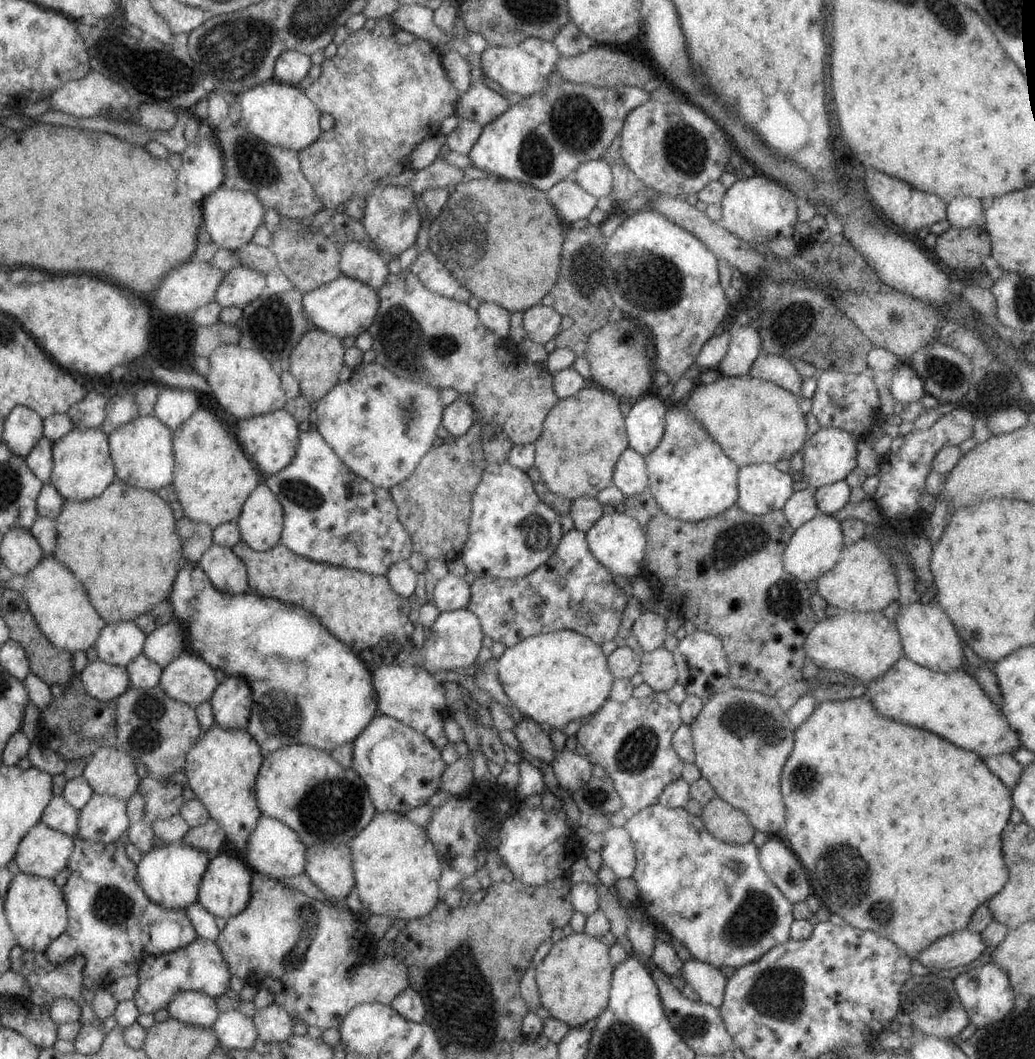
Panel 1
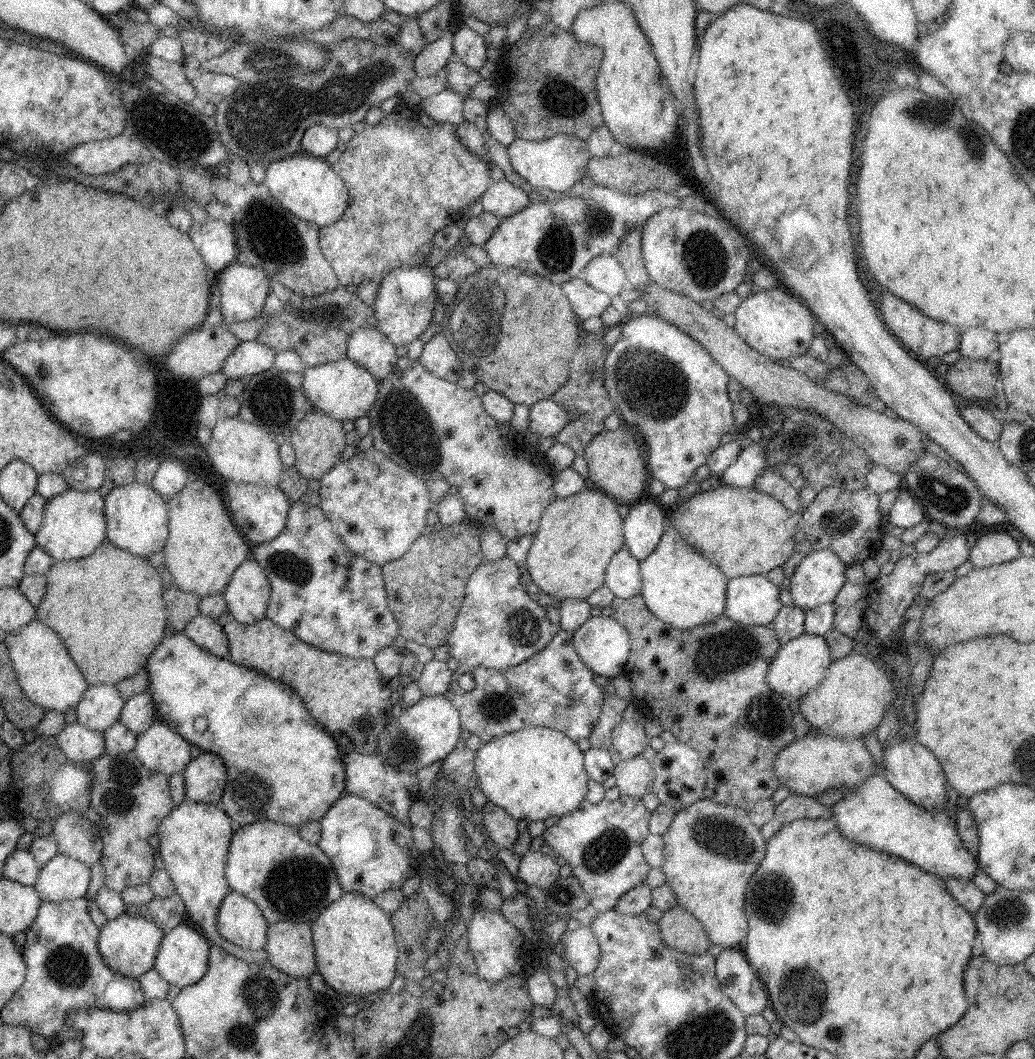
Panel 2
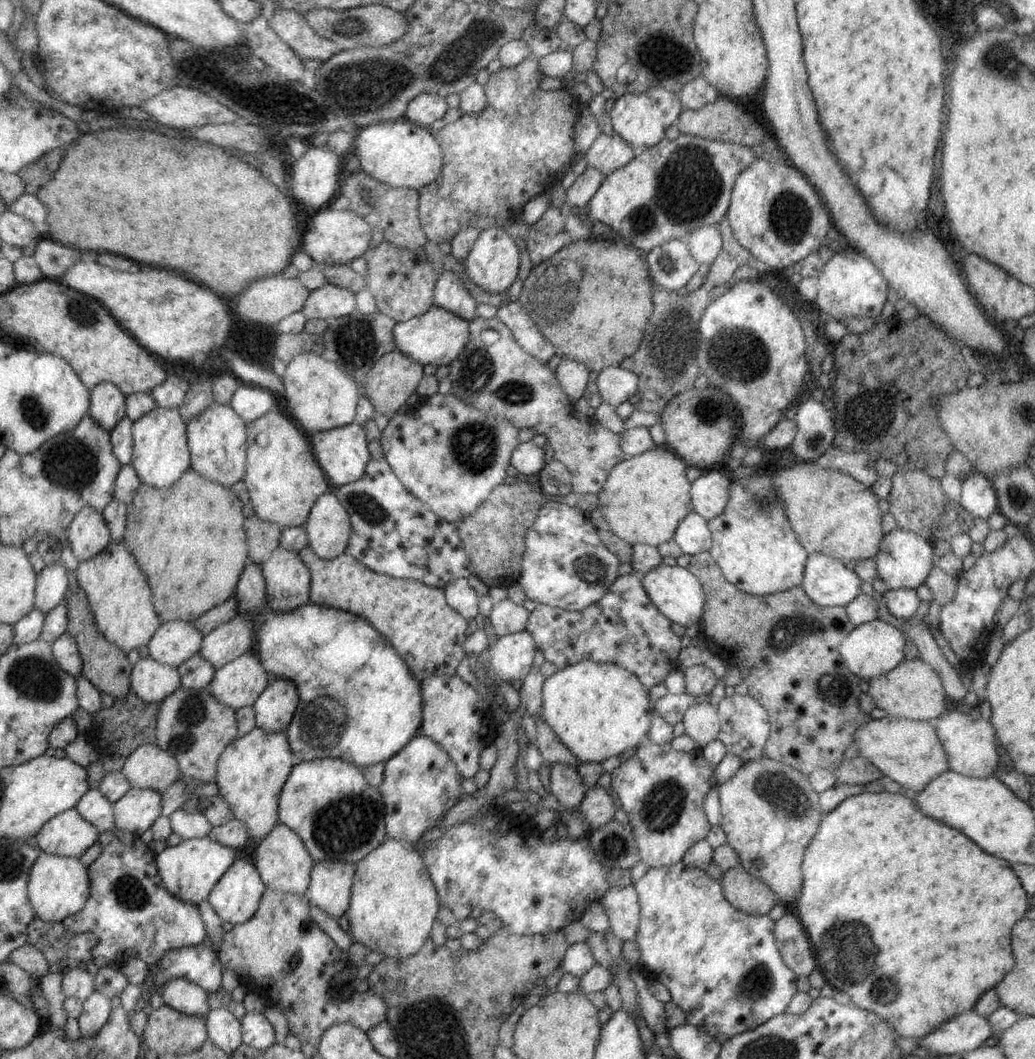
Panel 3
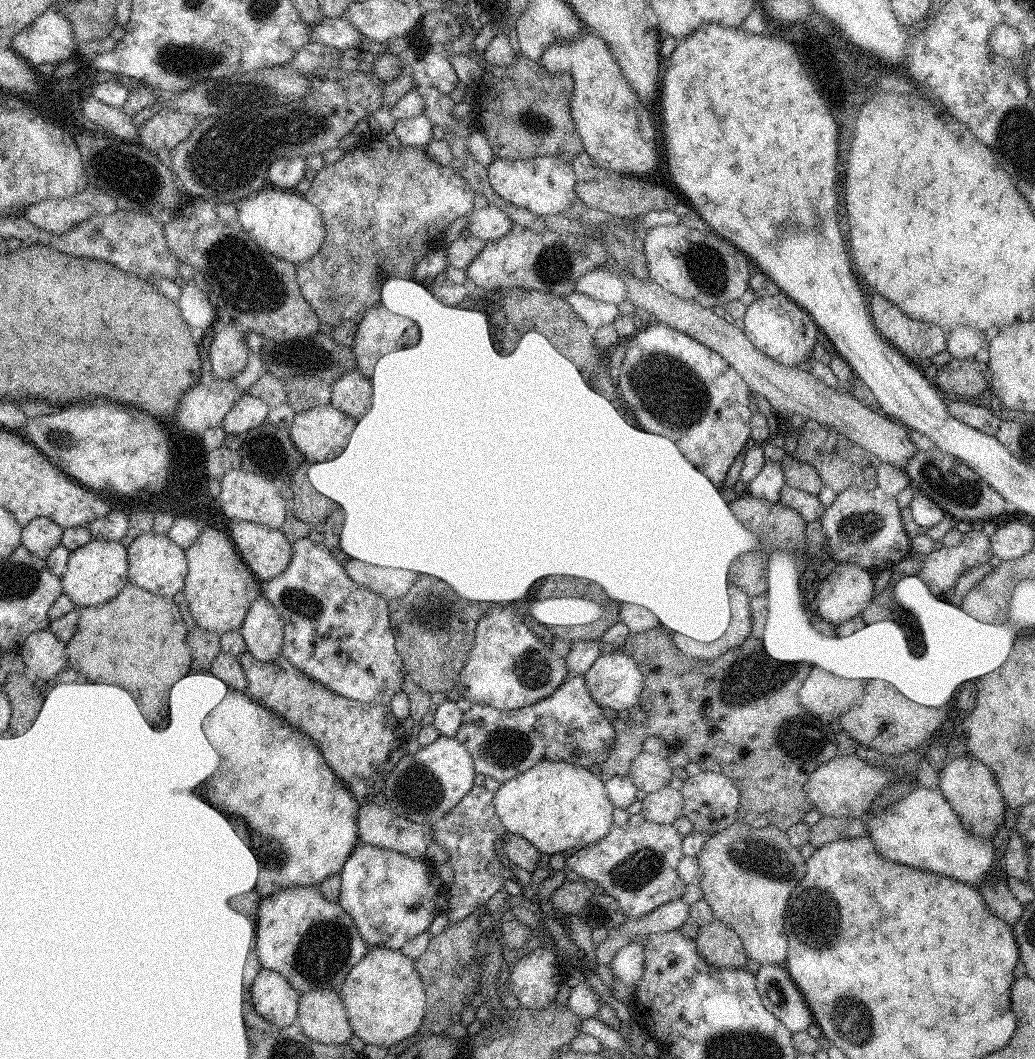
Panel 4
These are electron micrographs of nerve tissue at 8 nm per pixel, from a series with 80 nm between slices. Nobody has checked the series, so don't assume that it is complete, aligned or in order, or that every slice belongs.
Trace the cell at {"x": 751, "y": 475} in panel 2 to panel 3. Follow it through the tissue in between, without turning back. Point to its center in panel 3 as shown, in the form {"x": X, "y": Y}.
{"x": 814, "y": 431}

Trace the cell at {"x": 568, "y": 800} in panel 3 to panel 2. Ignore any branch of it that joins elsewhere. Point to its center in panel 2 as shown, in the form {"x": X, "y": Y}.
{"x": 503, "y": 830}

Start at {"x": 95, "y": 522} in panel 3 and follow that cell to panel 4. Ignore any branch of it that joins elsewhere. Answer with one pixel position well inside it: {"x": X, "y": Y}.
{"x": 45, "y": 654}

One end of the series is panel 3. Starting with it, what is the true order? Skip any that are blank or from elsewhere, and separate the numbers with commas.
3, 1, 2, 4

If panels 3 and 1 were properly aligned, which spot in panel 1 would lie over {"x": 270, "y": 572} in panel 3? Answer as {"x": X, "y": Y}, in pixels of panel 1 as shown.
{"x": 207, "y": 566}

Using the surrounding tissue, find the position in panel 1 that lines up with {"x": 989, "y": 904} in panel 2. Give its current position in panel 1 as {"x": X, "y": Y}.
{"x": 1024, "y": 770}

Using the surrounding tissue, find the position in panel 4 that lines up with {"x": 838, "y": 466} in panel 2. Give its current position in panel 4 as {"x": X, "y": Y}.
{"x": 849, "y": 470}

